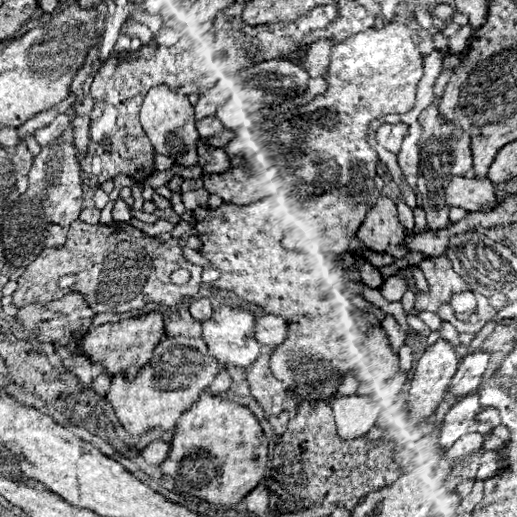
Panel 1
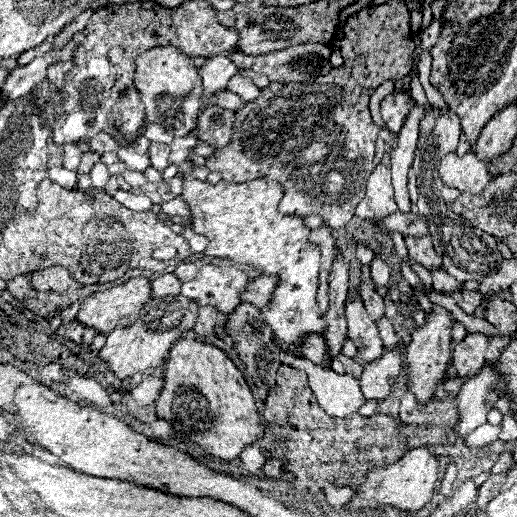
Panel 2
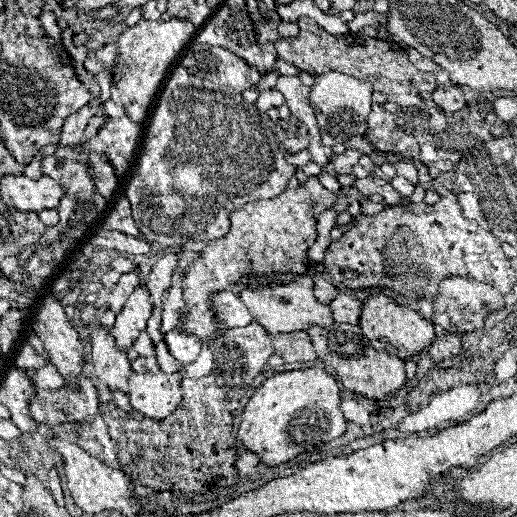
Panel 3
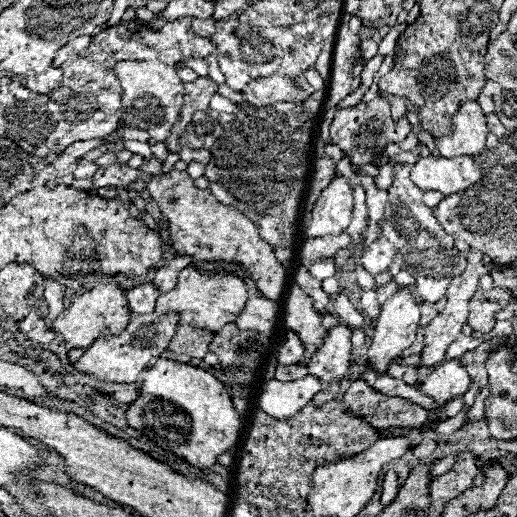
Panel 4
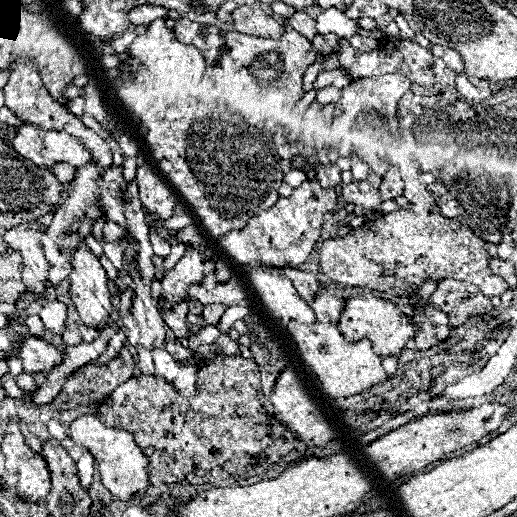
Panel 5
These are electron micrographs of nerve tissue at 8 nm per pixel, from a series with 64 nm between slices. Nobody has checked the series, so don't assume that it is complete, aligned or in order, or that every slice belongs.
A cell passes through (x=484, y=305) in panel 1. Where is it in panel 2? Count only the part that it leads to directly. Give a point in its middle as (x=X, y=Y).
(x=471, y=299)

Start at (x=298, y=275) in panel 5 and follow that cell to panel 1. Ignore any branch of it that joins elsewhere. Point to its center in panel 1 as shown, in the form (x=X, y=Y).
(x=201, y=308)

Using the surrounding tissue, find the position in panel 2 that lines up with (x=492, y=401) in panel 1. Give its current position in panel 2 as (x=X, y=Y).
(x=496, y=395)

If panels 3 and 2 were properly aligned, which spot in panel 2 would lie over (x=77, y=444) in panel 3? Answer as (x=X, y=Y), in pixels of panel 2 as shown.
(x=424, y=438)

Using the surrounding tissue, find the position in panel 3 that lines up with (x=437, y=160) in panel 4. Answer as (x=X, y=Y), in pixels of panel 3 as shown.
(x=32, y=174)

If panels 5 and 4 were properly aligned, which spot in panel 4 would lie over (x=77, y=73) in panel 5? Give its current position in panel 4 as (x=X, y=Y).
(x=419, y=101)

